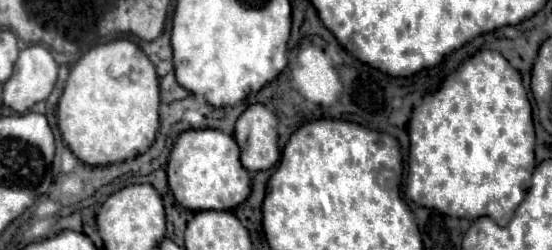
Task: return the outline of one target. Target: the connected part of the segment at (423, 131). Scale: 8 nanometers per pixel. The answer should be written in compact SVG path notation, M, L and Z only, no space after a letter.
M481 50L475 56L471 56L469 60L465 60L461 64L459 70L455 70L445 82L443 86L435 92L435 94L427 94L423 98L423 102L413 110L411 120L409 120L409 138L411 138L411 148L409 148L409 176L407 176L407 190L405 196L425 208L433 208L445 216L451 218L467 218L467 220L475 220L479 216L489 216L493 218L499 226L507 226L509 220L513 218L515 208L521 204L521 200L525 198L529 186L531 186L531 176L535 170L535 128L533 128L533 110L531 110L531 102L527 98L527 92L523 88L521 82L521 74L499 54L493 50Z

